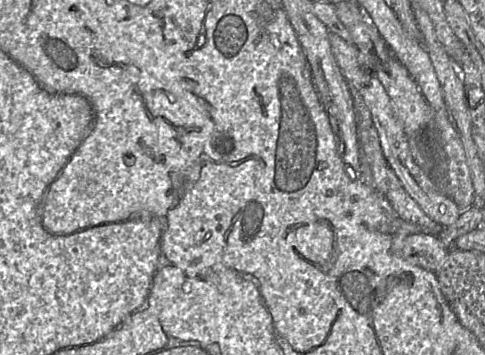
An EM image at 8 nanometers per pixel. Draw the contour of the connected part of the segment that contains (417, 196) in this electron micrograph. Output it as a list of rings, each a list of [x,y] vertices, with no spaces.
[[[372,77],[369,86],[356,89],[359,90],[361,97],[370,110],[383,155],[404,190],[435,223],[442,227],[448,227],[454,224],[460,217],[459,207],[435,187],[429,174],[416,163],[410,149],[409,139],[403,130],[402,123],[394,114],[390,99],[382,84],[377,78]]]

